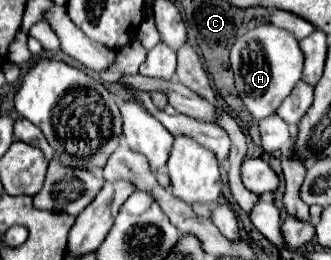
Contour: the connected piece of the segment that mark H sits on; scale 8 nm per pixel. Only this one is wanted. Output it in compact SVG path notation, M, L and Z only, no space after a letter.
M262 24L236 40L230 50L230 66L234 70L238 94L254 118L262 120L276 112L282 100L302 78L302 60L302 50L292 32L276 28L274 24Z

